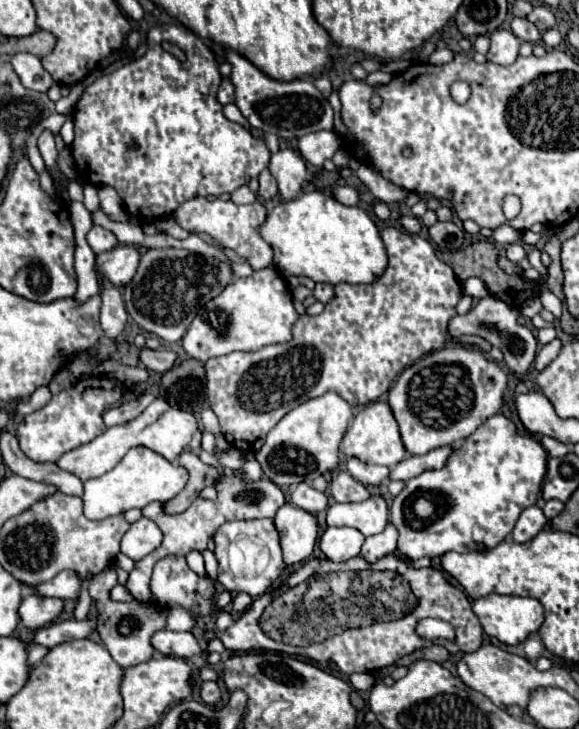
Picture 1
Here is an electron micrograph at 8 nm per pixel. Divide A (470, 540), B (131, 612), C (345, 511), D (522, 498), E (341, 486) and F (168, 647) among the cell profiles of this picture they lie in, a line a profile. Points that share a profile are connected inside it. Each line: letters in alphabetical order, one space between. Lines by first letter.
A D
B
C
E
F

